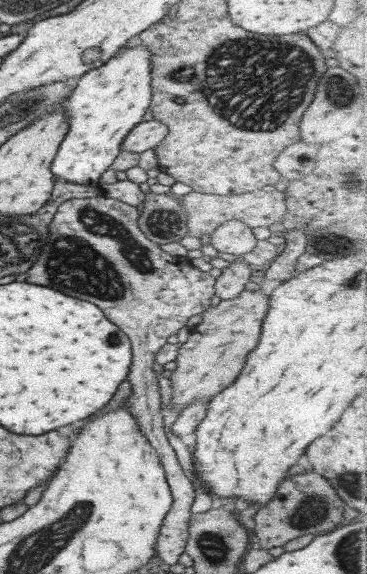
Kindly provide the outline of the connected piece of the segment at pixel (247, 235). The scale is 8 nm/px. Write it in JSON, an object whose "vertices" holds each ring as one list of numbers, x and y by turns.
{"vertices":[[238,219,218,225,209,235,210,245,220,253,241,256,254,247,255,237,251,228]]}

